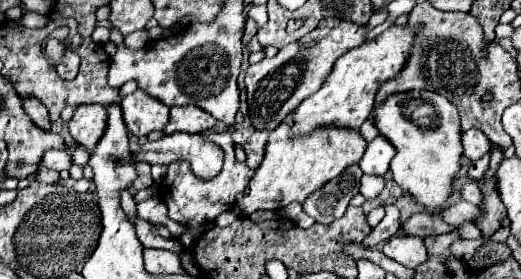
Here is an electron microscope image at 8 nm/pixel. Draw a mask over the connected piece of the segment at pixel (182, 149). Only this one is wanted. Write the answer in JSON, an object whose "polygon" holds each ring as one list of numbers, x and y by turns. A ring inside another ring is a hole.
{"polygon":[[173,133,165,135,159,141,147,141,137,151,129,155,131,163,149,163,149,165,169,165,177,159,185,159,191,163,193,175,209,181,219,173,223,165,223,151,209,143,203,135,185,135]]}

